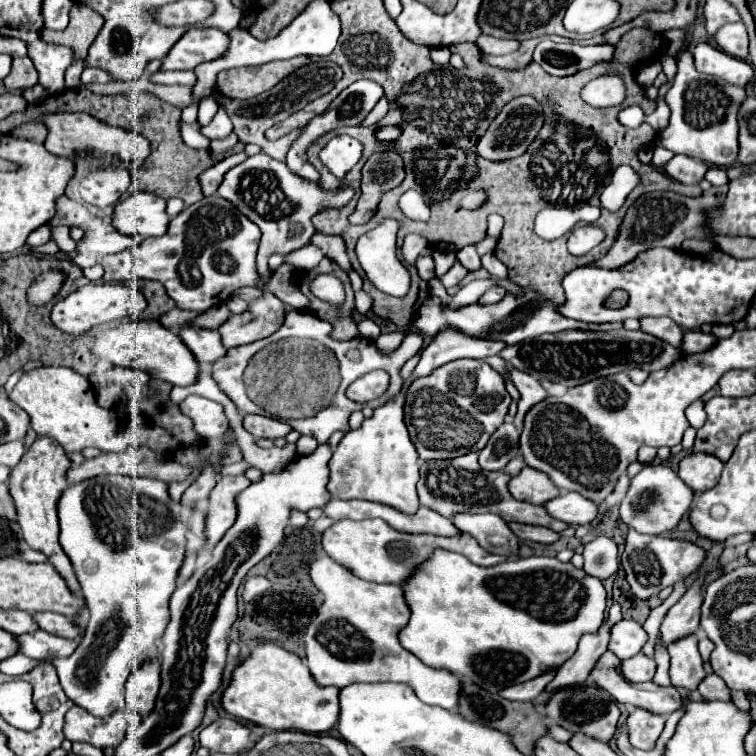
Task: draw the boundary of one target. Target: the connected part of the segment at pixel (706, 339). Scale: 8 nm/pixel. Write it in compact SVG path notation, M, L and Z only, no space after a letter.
M684 331L682 353L702 353L702 351L708 351L714 343L716 343L716 337L712 333Z

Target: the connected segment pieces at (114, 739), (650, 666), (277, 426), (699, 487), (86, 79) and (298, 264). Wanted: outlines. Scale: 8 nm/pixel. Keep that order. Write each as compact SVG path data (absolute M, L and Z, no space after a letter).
M74 705L66 713L64 735L70 741L84 741L98 749L116 749L118 743L126 737L126 727L124 711L114 711L108 717L94 717L86 709Z
M638 653L632 659L622 661L622 671L628 681L634 681L634 683L652 681L652 677L656 673L656 661L646 657L644 653Z
M244 415L244 429L252 433L254 437L266 437L266 439L280 439L276 435L286 437L292 427L288 423L282 423L272 417L258 417L258 415Z
M704 453L686 455L680 461L678 477L684 483L688 483L688 487L692 487L692 491L702 493L702 491L712 489L718 483L722 469L724 469L724 463L712 455L704 455Z
M84 69L82 71L82 75L80 75L80 81L84 83L84 85L92 85L92 83L108 83L110 79L108 79L108 75L106 75L106 71L100 71L100 69Z
M306 245L286 255L286 263L292 263L296 269L302 269L302 271L314 269L320 261L322 261L322 251L312 245Z

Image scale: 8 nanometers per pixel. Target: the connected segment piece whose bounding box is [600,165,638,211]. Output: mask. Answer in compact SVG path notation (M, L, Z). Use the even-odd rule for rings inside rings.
M622 165L620 169L616 169L610 185L600 195L602 207L608 211L618 211L624 205L628 193L636 187L636 183L638 183L638 177L628 165Z

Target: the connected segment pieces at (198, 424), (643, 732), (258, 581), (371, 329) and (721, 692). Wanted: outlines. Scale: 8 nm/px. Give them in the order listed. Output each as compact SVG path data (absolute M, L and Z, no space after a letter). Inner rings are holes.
M190 395L182 401L180 409L194 421L194 431L198 431L202 439L222 437L228 431L228 419L224 415L224 407L216 401Z
M634 707L626 719L630 743L638 749L652 749L664 729L664 723L666 723L664 715L656 715L642 707Z
M254 575L254 577L246 579L244 591L242 591L242 599L248 603L248 601L260 597L260 595L262 595L266 589L270 589L270 587L272 587L272 581L270 581L270 579L260 577L260 575Z
M364 317L364 319L356 321L356 327L358 327L358 331L360 331L362 337L368 337L368 339L372 339L372 341L380 335L380 327L378 327L370 317Z
M710 673L710 675L704 677L704 681L698 685L698 691L702 693L702 697L710 697L710 699L719 701L731 701L730 689L728 689L726 683L724 683L718 675L714 675L714 673Z

